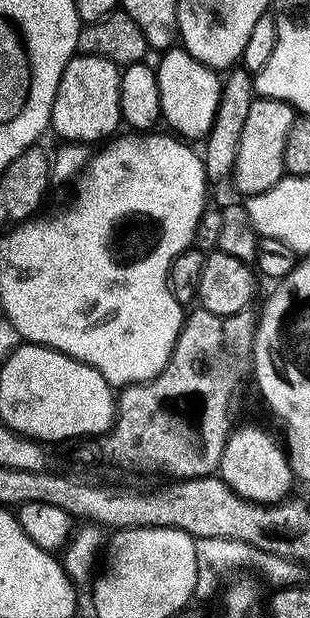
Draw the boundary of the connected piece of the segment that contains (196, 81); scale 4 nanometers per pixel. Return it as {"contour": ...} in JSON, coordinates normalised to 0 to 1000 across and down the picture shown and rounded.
{"contour":[[[555,78],[516,94],[526,95],[506,100],[513,115],[506,136],[519,142],[523,196],[542,197],[555,204],[548,209],[581,225],[665,225],[668,217],[687,207],[719,147],[710,121],[681,108],[648,104],[606,81],[587,78]]]}

